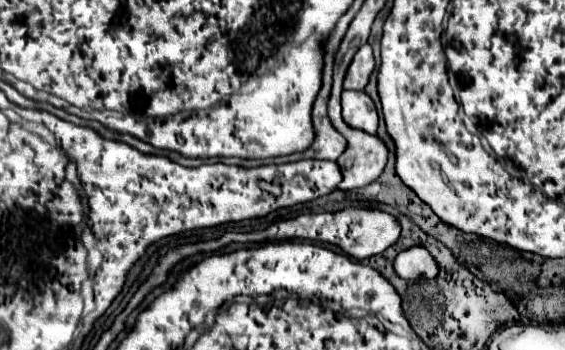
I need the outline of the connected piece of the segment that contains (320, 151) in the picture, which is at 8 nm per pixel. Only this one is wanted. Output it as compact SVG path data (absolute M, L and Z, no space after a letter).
M331 75L323 77L323 85L319 89L319 97L315 99L313 111L311 111L311 121L315 125L315 141L311 147L303 153L293 153L277 159L263 159L263 161L247 161L249 167L265 165L265 163L289 163L289 161L299 161L299 159L329 159L335 161L347 147L347 141L339 137L335 127L331 125L327 117L327 97L331 91Z

